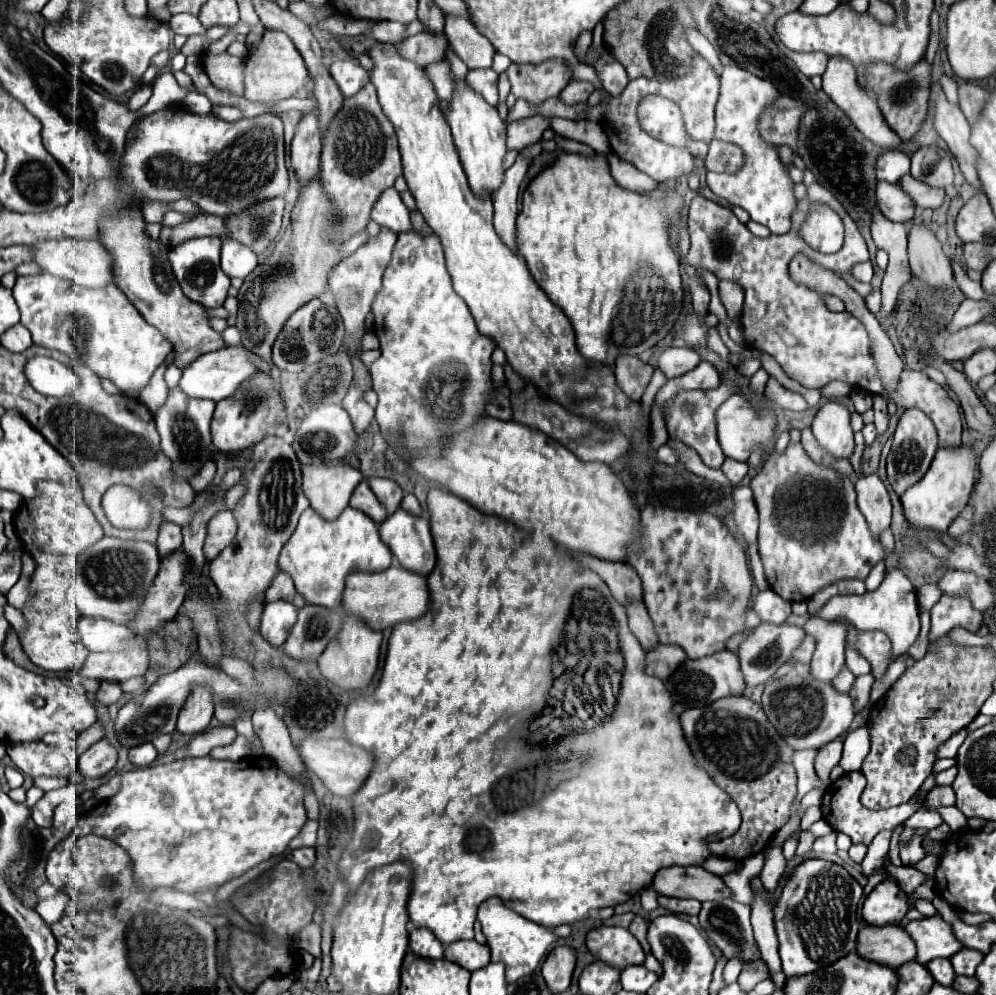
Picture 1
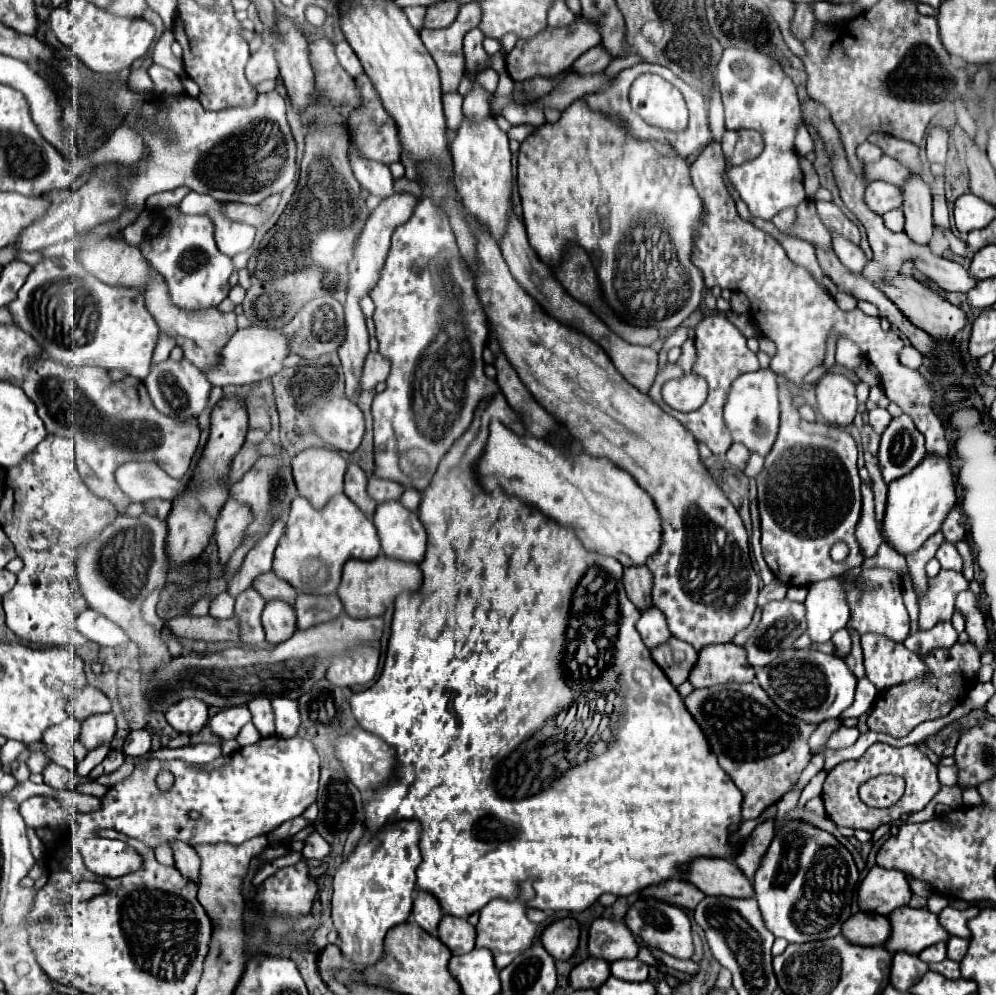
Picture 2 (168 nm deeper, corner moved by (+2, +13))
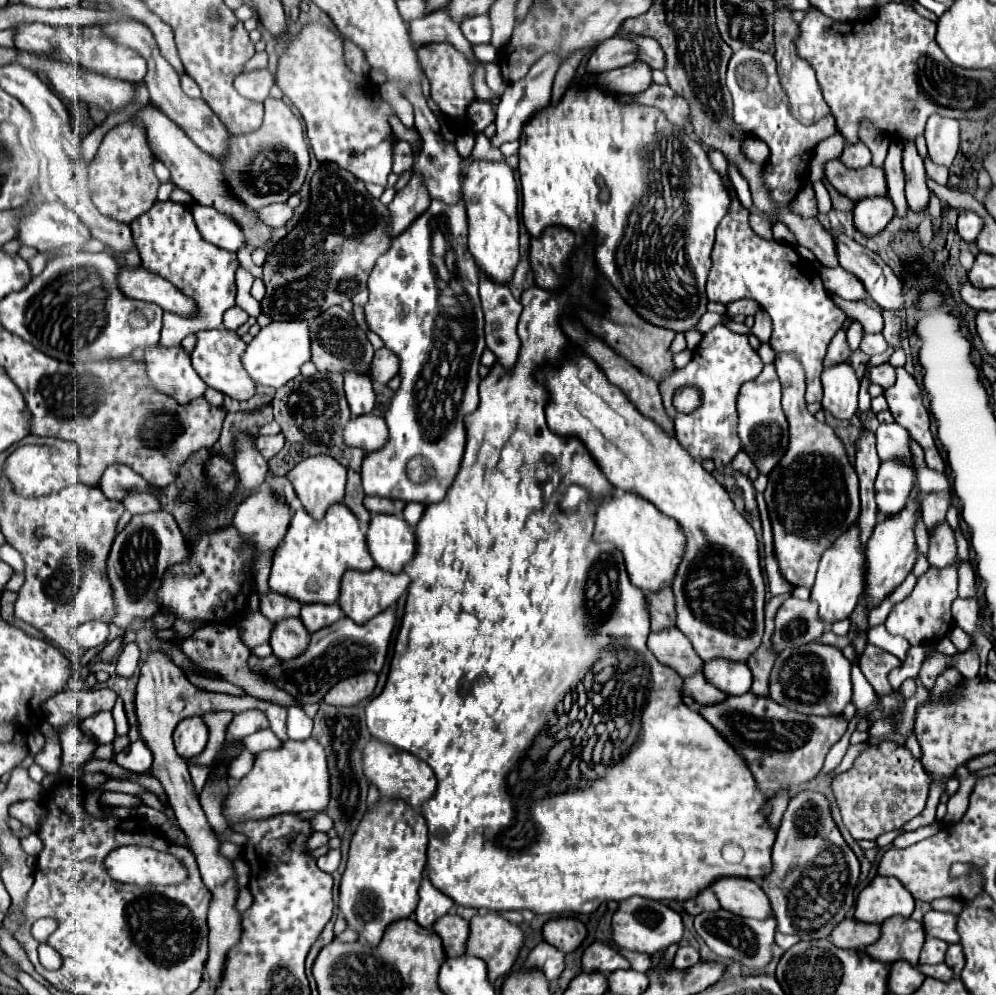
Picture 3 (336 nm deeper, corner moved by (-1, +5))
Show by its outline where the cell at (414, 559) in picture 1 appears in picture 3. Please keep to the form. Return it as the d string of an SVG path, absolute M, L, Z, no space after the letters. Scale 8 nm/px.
M371 515L367 547L379 569L399 573L415 555L415 535L403 517Z

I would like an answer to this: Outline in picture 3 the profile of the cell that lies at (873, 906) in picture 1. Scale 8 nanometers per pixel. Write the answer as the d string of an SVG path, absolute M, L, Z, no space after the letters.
M877 875L857 897L855 919L863 923L883 923L893 915L911 917L913 897L895 877Z

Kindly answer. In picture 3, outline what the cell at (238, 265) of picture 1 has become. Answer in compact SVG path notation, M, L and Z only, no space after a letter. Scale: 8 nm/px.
M203 205L193 207L193 217L195 217L197 229L205 241L209 241L221 249L229 249L229 251L247 247L243 231L231 217L219 213L211 207L203 207Z

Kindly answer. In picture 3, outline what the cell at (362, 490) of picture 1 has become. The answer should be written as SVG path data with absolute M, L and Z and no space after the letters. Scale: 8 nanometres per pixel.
M353 469L347 471L347 489L345 489L345 499L343 503L353 511L353 515L359 519L359 525L363 531L367 531L369 527L369 519L371 519L371 513L365 509L363 505L363 487L361 487L361 477L359 473L355 473Z

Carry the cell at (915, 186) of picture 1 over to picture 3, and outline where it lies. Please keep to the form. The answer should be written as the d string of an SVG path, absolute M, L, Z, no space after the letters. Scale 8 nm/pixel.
M839 159L829 161L825 167L827 181L849 199L865 199L875 195L885 195L887 181L883 167L863 167L863 169L849 169Z

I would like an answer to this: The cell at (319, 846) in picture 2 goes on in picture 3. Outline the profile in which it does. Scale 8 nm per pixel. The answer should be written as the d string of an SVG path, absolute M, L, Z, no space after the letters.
M331 849L327 855L323 855L323 857L317 859L317 865L319 865L321 871L333 873L339 867L339 861L341 861L341 851L339 849Z

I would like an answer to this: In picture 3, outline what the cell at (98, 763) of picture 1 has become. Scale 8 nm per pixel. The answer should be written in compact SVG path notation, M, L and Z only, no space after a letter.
M93 713L91 717L85 717L81 721L81 729L83 733L97 741L97 743L111 743L115 739L115 723L113 723L113 717L111 713Z

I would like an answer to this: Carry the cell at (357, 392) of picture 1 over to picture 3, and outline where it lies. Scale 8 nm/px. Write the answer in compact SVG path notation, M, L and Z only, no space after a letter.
M387 347L377 349L375 359L373 359L373 373L379 385L389 383L389 379L399 373L399 357L395 357L395 353L391 353L391 349Z

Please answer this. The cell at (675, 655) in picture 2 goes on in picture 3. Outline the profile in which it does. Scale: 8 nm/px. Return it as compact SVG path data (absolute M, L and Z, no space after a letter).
M701 671L695 673L693 677L683 679L683 695L691 695L699 707L715 705L715 701L723 701L723 697L727 697L727 693L707 683Z

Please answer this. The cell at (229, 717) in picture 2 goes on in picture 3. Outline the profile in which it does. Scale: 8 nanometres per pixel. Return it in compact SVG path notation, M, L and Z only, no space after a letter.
M249 709L249 711L243 711L239 713L231 725L229 725L229 735L233 739L243 739L255 731L261 731L261 729L267 729L269 727L269 721L267 721L267 715L261 711L261 709Z

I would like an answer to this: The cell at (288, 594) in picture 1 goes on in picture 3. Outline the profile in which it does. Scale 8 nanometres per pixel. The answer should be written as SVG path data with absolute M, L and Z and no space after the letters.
M273 591L263 595L261 605L259 605L259 611L273 623L287 619L287 617L299 617L299 609L301 609L299 601L283 597L283 595L273 593Z

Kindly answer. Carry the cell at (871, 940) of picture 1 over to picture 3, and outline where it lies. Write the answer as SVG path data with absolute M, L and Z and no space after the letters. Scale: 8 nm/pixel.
M843 919L833 933L831 943L839 949L863 949L879 939L879 925L861 923L857 919Z

